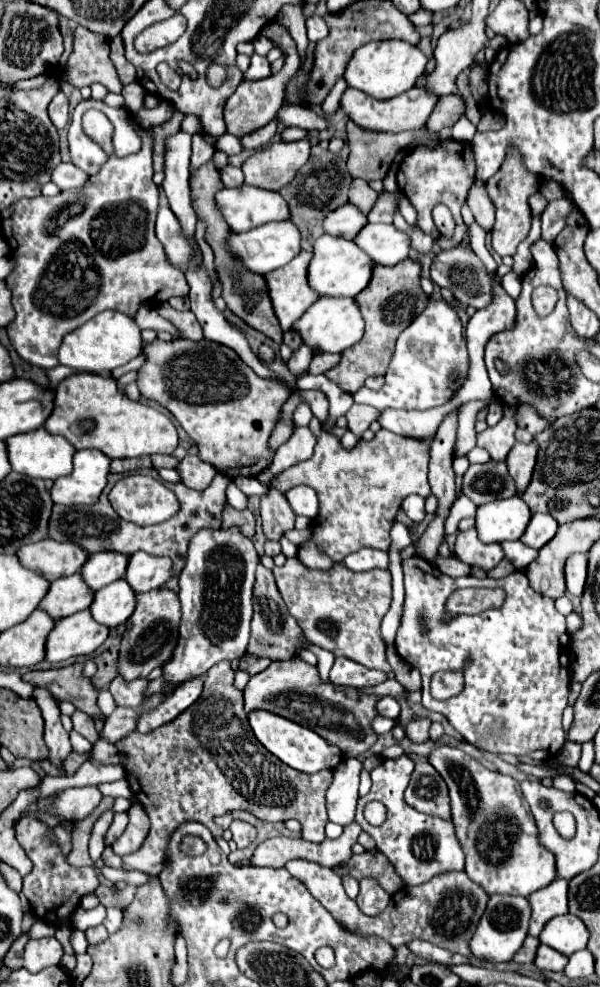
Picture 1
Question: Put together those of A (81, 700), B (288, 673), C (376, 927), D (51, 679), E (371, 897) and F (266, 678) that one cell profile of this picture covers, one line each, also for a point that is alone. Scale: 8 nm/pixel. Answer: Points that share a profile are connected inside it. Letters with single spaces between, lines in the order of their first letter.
A D
B F
C
E

